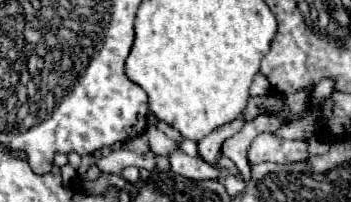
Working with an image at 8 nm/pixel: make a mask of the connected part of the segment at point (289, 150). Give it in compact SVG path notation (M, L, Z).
M273 132L259 134L247 152L249 164L259 162L277 162L277 164L293 164L305 162L309 158L305 140L281 140Z

